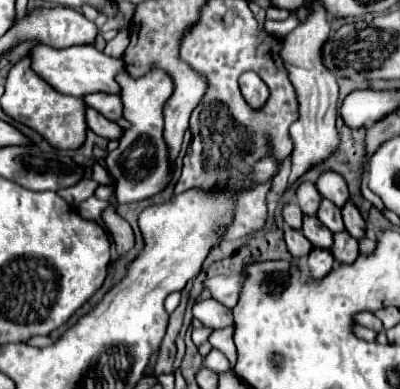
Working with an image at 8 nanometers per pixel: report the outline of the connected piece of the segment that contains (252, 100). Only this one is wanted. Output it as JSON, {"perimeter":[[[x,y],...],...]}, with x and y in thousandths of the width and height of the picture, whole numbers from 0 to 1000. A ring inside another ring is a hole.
{"perimeter":[[[613,188],[598,198],[598,224],[603,224],[603,239],[613,249],[613,260],[628,270],[628,280],[648,280],[658,275],[658,254],[643,260],[643,193],[628,193],[628,188]]]}

